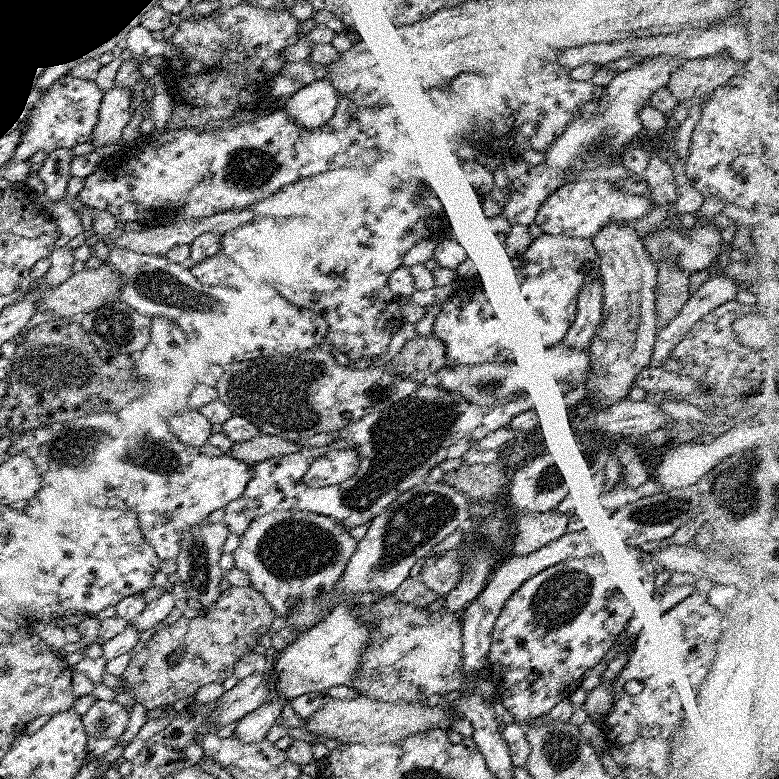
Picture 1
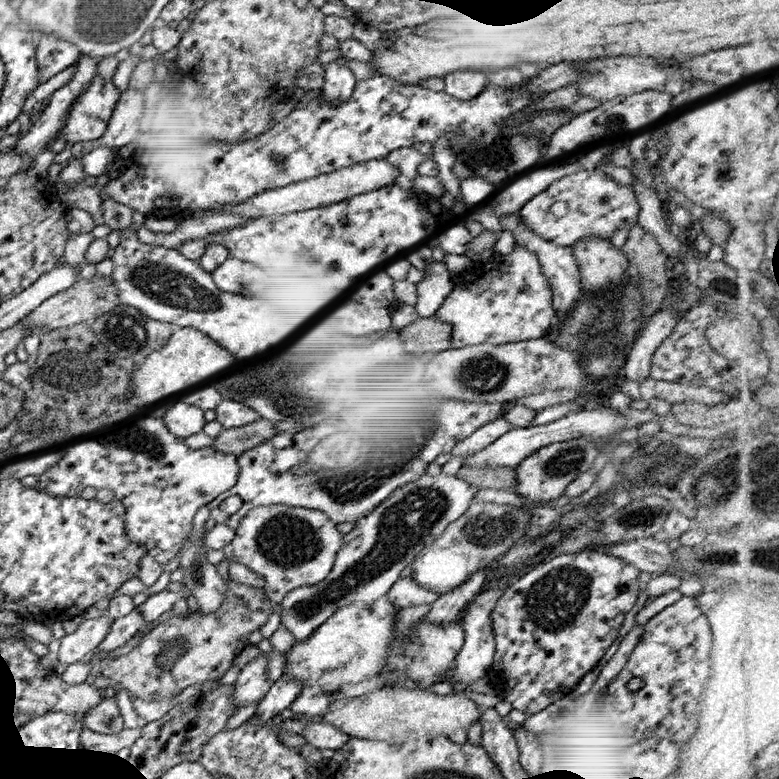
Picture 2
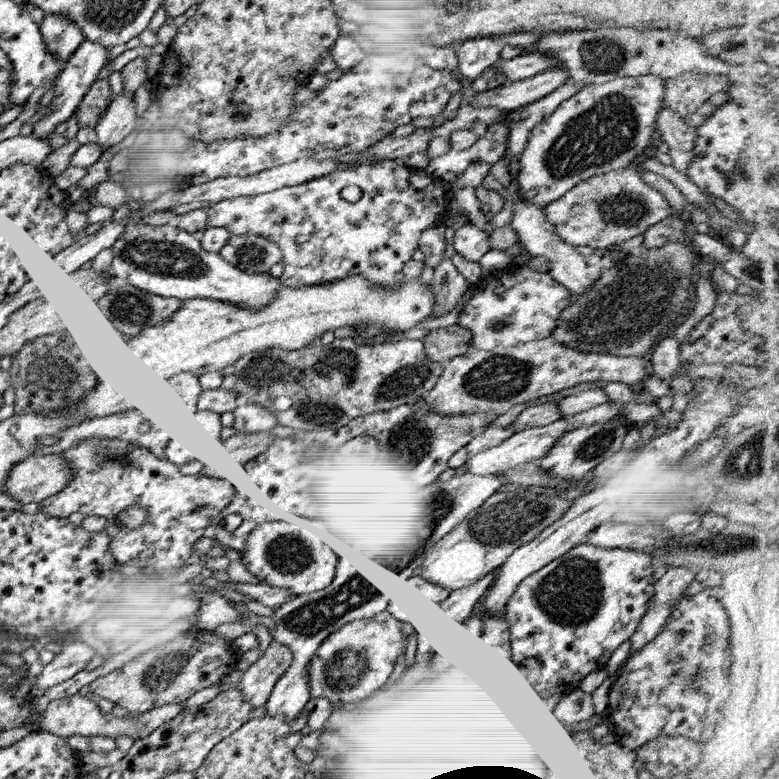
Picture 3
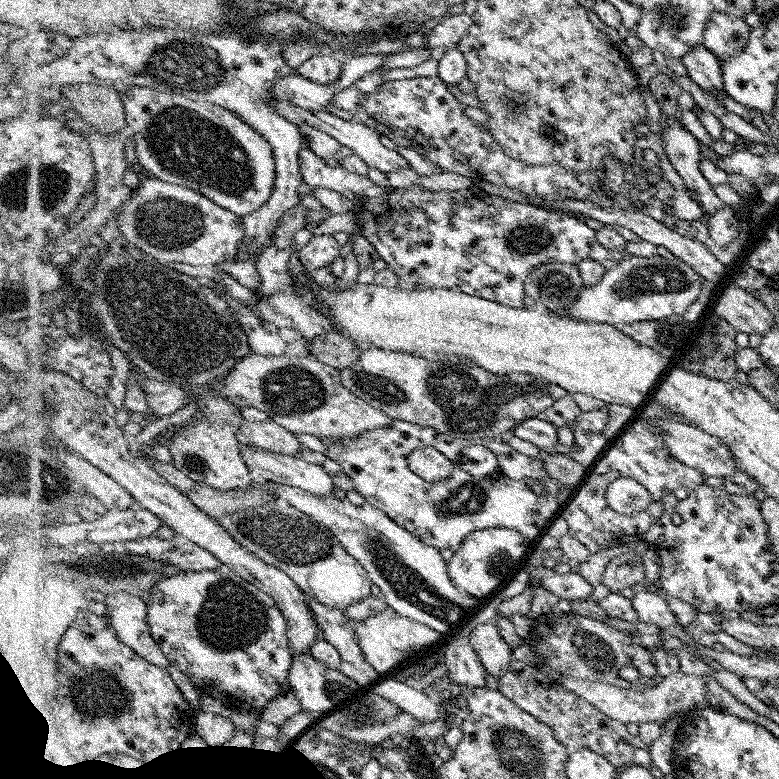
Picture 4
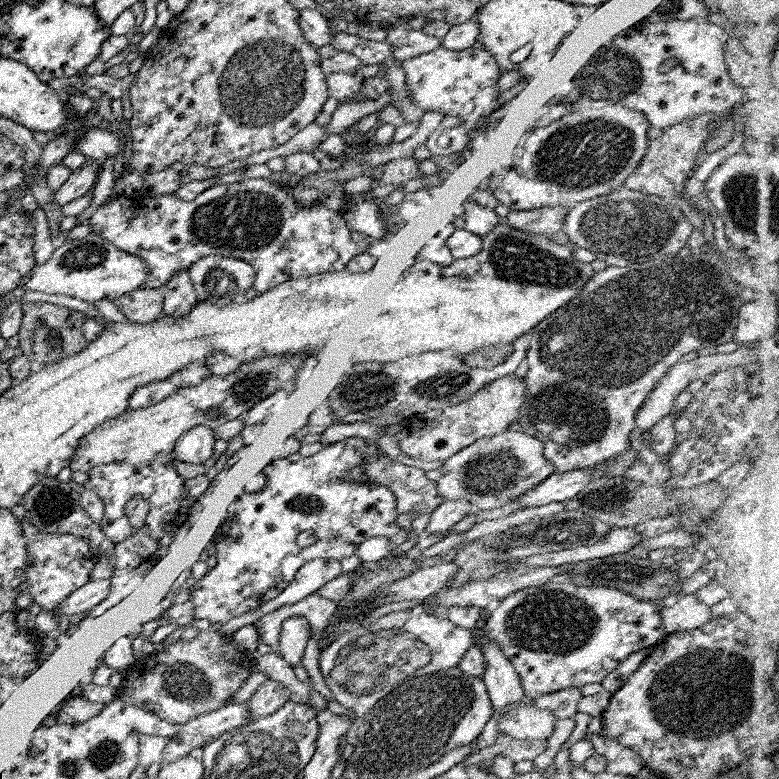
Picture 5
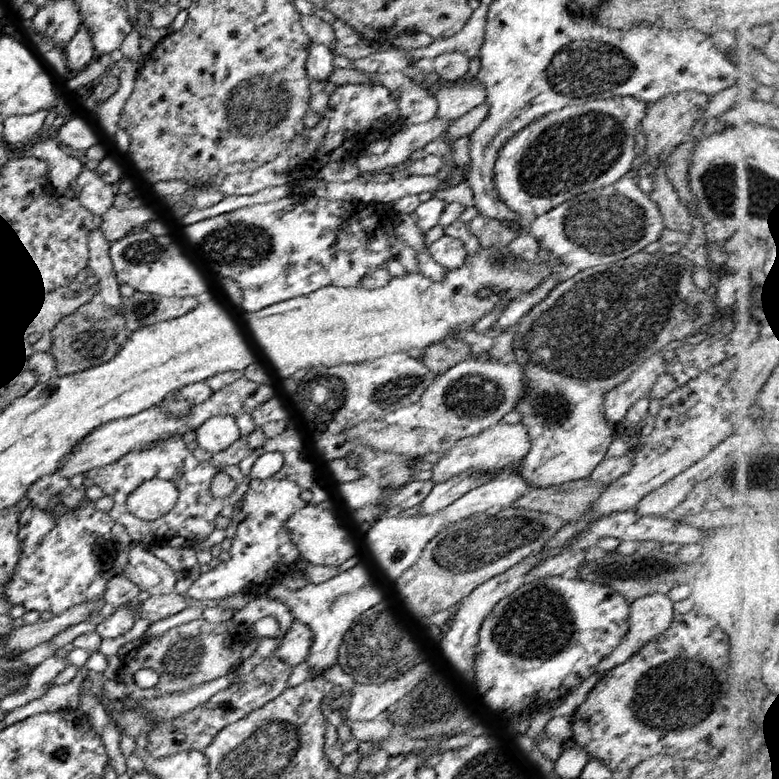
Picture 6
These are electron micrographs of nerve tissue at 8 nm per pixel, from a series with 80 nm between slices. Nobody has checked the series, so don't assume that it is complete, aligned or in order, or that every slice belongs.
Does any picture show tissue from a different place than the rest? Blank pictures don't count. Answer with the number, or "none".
none

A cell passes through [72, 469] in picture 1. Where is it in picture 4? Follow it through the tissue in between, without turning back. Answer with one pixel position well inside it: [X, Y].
[637, 449]

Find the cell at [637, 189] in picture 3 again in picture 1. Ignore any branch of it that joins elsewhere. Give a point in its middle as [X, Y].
[578, 209]

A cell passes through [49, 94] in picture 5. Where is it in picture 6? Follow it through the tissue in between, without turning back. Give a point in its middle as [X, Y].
[15, 86]

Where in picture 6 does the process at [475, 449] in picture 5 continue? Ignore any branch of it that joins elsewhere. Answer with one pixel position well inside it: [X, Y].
[499, 449]

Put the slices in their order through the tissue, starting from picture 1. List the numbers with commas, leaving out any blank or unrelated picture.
1, 2, 3, 4, 6, 5

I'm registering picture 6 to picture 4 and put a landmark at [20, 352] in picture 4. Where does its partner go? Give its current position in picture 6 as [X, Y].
[755, 353]

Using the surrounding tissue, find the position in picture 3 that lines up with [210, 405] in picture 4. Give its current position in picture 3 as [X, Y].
[586, 386]

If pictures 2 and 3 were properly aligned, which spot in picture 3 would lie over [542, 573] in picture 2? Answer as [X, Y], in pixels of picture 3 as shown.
[559, 563]

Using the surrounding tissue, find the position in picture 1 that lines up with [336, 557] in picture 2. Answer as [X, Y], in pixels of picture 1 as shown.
[341, 563]

